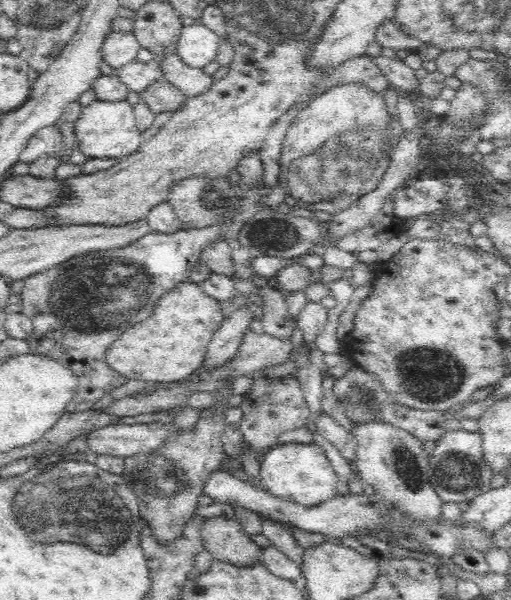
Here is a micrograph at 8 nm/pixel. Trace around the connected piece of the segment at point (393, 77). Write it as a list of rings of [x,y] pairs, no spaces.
[[[381,54],[375,57],[367,57],[383,74],[383,78],[387,79],[389,86],[395,87],[396,90],[409,92],[419,87],[418,77],[420,74],[405,65],[403,60],[396,59],[394,56],[388,58]]]

